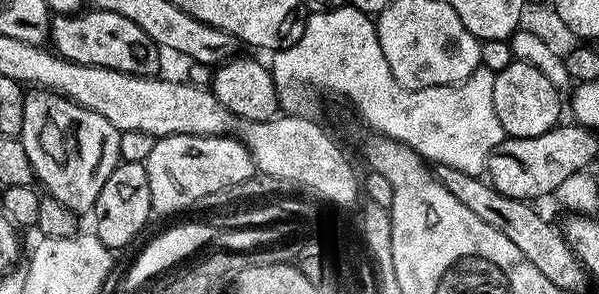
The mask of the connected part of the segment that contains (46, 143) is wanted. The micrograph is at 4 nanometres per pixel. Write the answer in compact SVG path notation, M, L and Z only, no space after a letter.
M32 88L25 93L22 128L18 137L26 148L26 156L30 156L30 164L34 168L39 185L66 208L77 212L91 211L95 207L98 192L102 192L102 184L110 180L110 172L114 172L114 168L121 163L118 152L120 131L114 128L114 124L110 124L106 116L98 116L98 112L90 112L77 102L55 94L53 90Z

